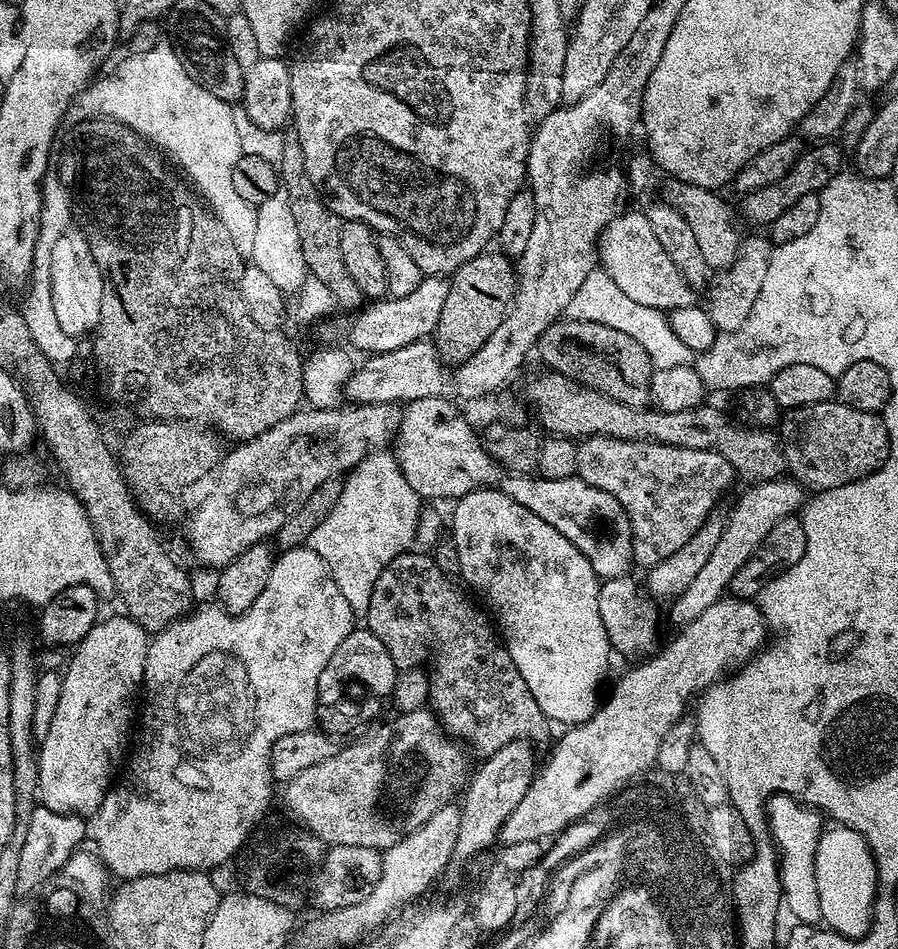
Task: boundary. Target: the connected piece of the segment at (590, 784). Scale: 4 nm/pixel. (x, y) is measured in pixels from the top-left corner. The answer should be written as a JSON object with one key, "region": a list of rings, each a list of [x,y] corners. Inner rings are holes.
{"region":[[[722,598],[714,602],[710,610],[702,610],[702,614],[694,618],[694,622],[683,625],[677,632],[680,633],[664,649],[661,647],[655,654],[640,662],[645,664],[630,669],[613,686],[608,701],[605,704],[603,701],[585,724],[577,724],[565,731],[568,733],[557,742],[552,757],[544,764],[544,769],[535,773],[532,785],[526,790],[522,802],[514,806],[514,814],[506,818],[498,839],[501,845],[525,844],[531,840],[540,842],[543,841],[543,836],[555,837],[570,829],[568,827],[575,820],[580,820],[587,812],[594,811],[596,800],[611,801],[613,797],[610,789],[616,788],[618,781],[628,780],[633,773],[641,772],[644,765],[656,762],[656,744],[662,746],[674,722],[678,722],[681,716],[685,715],[687,708],[684,707],[691,702],[692,695],[694,700],[697,694],[703,693],[704,689],[716,683],[729,670],[751,660],[766,644],[764,616],[748,598]]]}

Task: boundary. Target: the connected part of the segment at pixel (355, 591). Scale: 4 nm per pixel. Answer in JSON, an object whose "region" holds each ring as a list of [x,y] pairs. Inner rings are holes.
{"region":[[[372,450],[343,477],[344,485],[326,522],[310,534],[307,547],[313,548],[326,562],[338,590],[342,590],[353,613],[367,613],[370,594],[378,574],[395,556],[413,547],[422,511],[420,495],[410,488],[410,482],[397,466],[396,459],[384,450]]]}

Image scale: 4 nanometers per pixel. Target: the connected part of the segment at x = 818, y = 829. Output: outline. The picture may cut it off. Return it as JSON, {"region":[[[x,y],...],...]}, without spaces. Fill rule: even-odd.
{"region":[[[776,793],[765,804],[768,828],[771,830],[773,843],[779,850],[778,867],[783,903],[797,923],[818,922],[822,919],[820,898],[816,891],[815,856],[820,837],[824,831],[823,817],[819,811],[802,805],[792,796]]]}

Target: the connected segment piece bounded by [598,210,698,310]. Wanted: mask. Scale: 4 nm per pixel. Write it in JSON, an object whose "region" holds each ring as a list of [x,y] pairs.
{"region":[[[625,210],[602,229],[598,241],[598,264],[606,274],[610,274],[610,278],[614,278],[614,283],[622,289],[622,294],[627,294],[632,301],[643,306],[671,310],[697,303],[697,293],[686,282],[686,278],[682,278],[678,266],[670,262],[666,250],[662,250],[662,242],[658,242],[658,234],[654,234],[654,226],[650,226],[643,211]]]}

